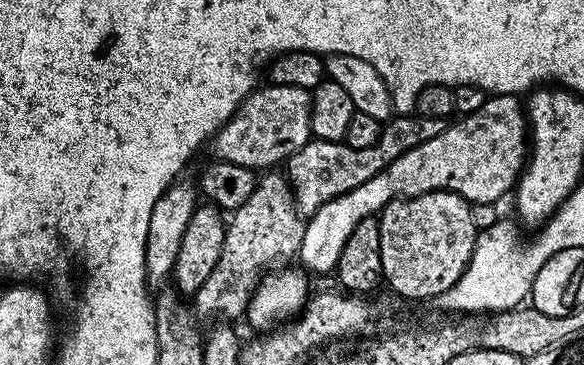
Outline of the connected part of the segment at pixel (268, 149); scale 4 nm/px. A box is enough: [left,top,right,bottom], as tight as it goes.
[209,85,312,172]

